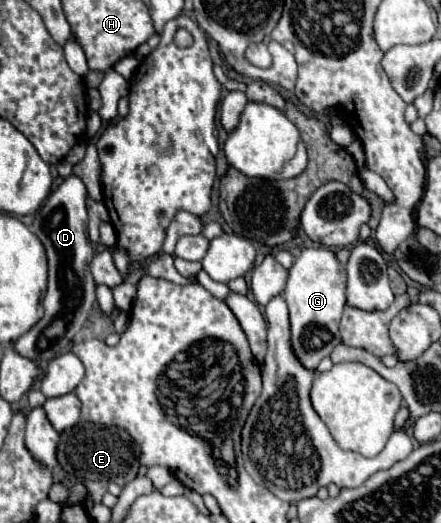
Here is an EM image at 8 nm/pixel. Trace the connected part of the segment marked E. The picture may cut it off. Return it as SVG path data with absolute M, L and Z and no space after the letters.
M77 423L75 427L61 433L61 441L57 447L59 465L69 471L69 477L75 481L113 481L119 487L127 485L139 475L139 455L141 449L131 439L125 429L119 427L103 427L93 423Z

